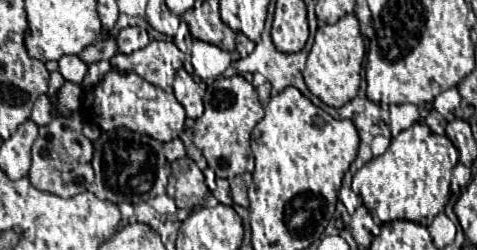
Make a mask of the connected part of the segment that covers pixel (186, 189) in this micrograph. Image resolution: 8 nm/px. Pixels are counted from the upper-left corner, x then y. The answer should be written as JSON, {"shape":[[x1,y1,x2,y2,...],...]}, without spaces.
{"shape":[[181,157,171,163,171,177,167,185,167,195,177,203,179,209,197,207,207,193,205,177,193,159]]}

